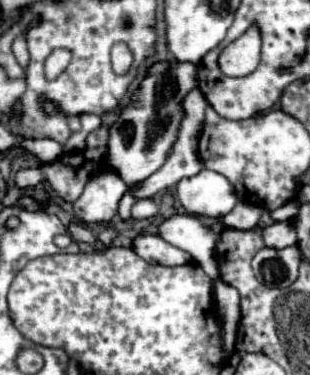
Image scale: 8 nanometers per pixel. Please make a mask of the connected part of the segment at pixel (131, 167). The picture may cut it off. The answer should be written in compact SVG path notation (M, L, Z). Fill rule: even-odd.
M166 62L150 68L148 78L136 90L132 104L124 110L110 128L108 162L110 168L126 182L136 184L156 172L164 162L168 150L174 146L178 126L182 120L182 100L196 86L196 66Z

